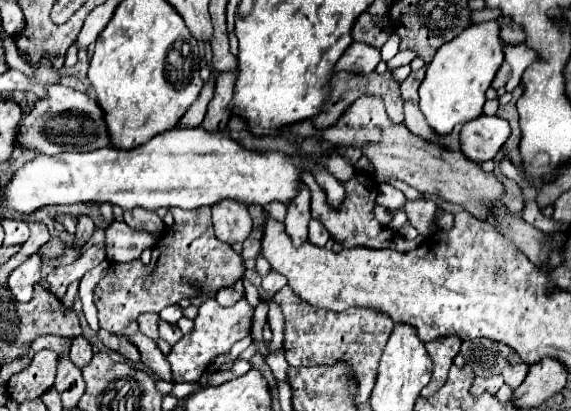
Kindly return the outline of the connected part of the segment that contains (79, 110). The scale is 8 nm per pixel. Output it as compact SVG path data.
M63 84L49 86L47 92L45 98L35 102L33 112L25 116L23 126L19 126L19 146L49 156L59 152L93 152L111 146L107 122L95 98Z

